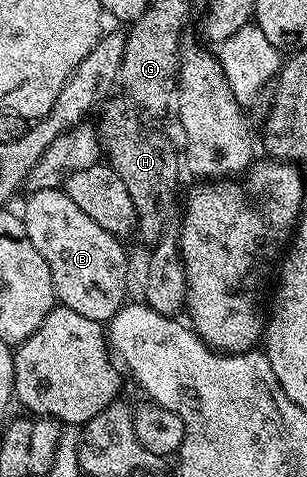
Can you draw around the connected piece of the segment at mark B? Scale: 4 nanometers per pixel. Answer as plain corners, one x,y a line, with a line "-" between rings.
62,188
37,190
32,192
21,208
23,226
33,239
33,247
41,251
41,259
49,263
49,271
53,275
55,295
58,304
69,307
69,311
77,311
77,315
85,315
85,319
93,319
100,323
109,323
113,315
128,300
127,297
127,253
123,250
124,242
114,237
105,227
100,227

